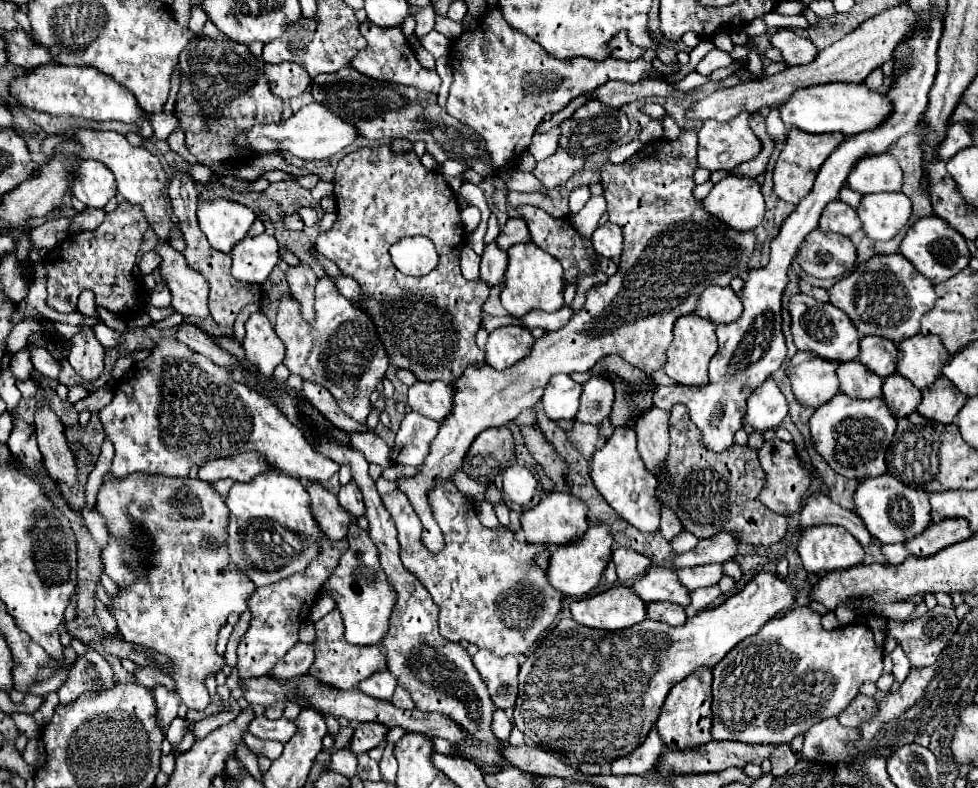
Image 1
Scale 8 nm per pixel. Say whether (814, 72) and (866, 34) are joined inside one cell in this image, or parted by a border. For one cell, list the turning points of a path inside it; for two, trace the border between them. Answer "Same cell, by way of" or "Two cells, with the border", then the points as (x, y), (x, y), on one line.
Same cell, by way of (844, 63), (866, 35)

